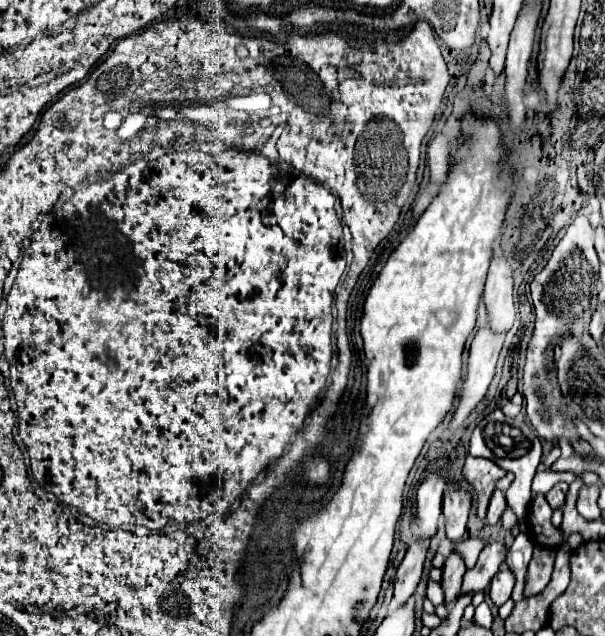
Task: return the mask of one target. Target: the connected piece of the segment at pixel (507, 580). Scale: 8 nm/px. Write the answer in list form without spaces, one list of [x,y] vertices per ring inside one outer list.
[[[509,569],[499,571],[499,573],[493,577],[491,585],[489,585],[489,597],[491,597],[491,601],[493,601],[497,607],[501,607],[501,605],[511,597],[513,587],[515,587],[515,575],[513,575]]]

